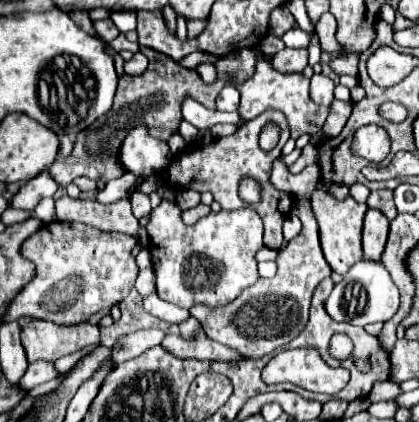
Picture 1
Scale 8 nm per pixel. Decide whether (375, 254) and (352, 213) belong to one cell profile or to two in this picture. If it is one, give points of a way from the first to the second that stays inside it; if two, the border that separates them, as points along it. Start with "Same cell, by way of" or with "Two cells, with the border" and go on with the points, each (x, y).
Two cells, with the border (365, 259), (362, 248), (362, 234), (364, 218), (366, 212), (369, 209)

